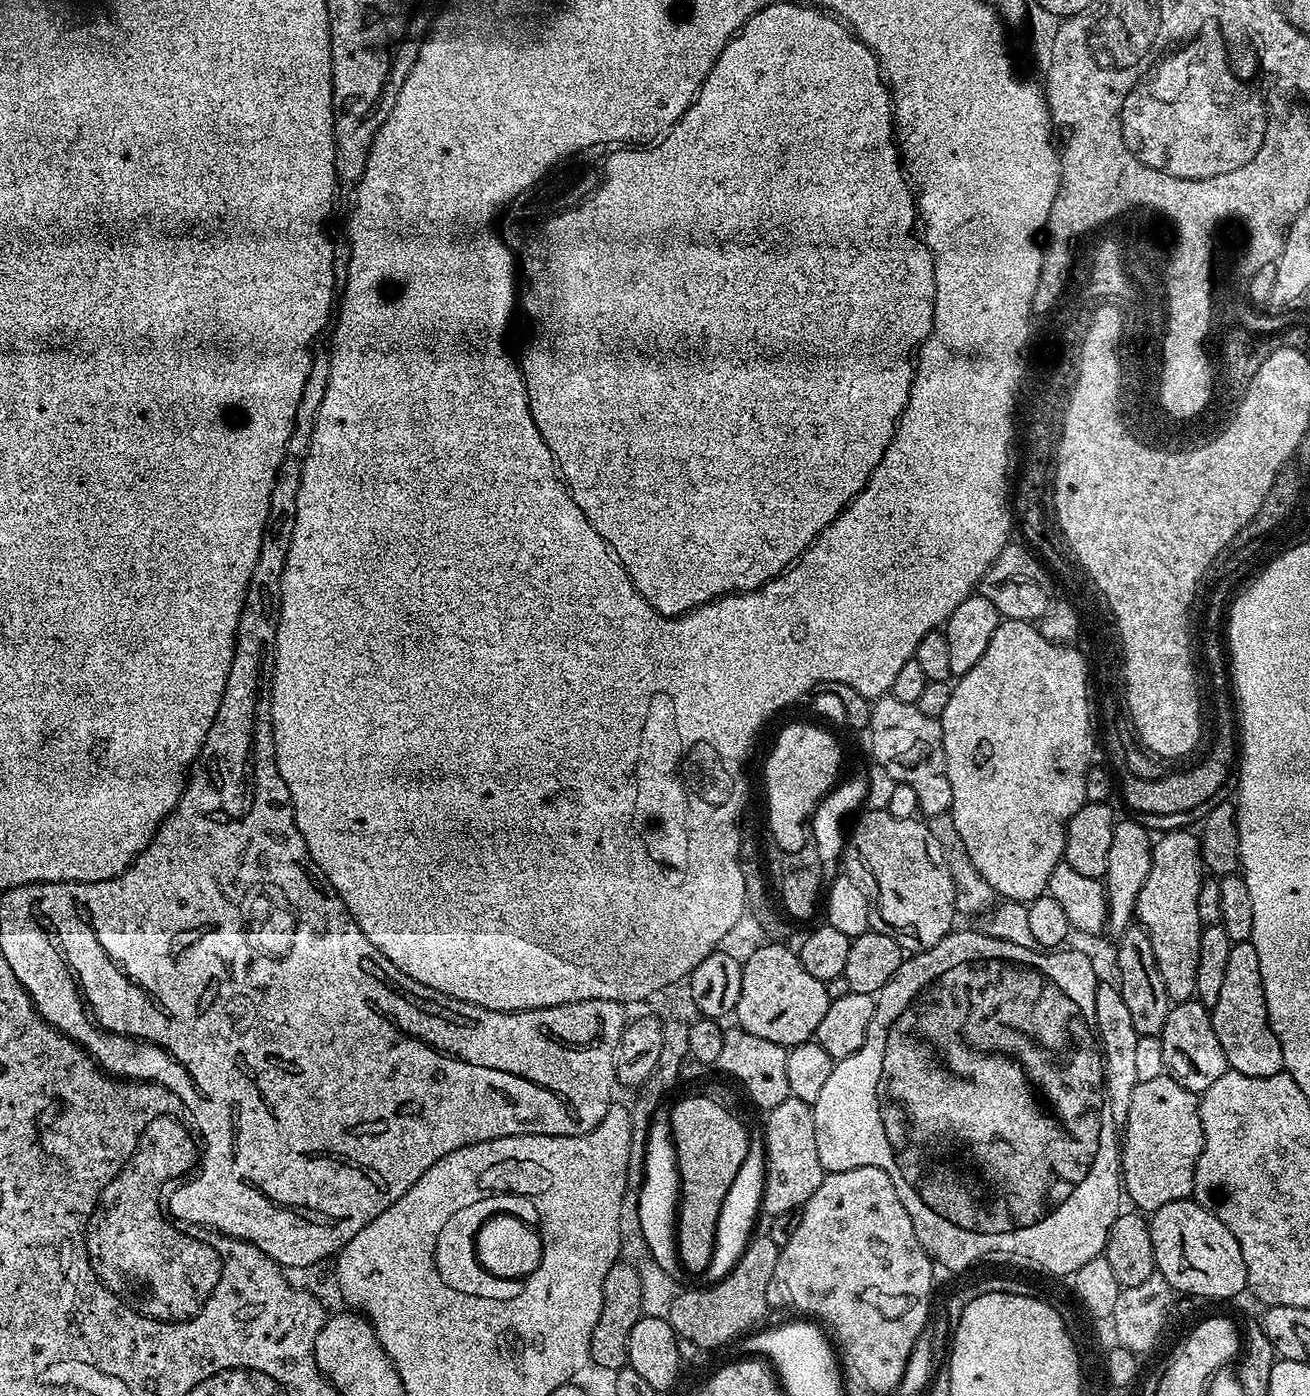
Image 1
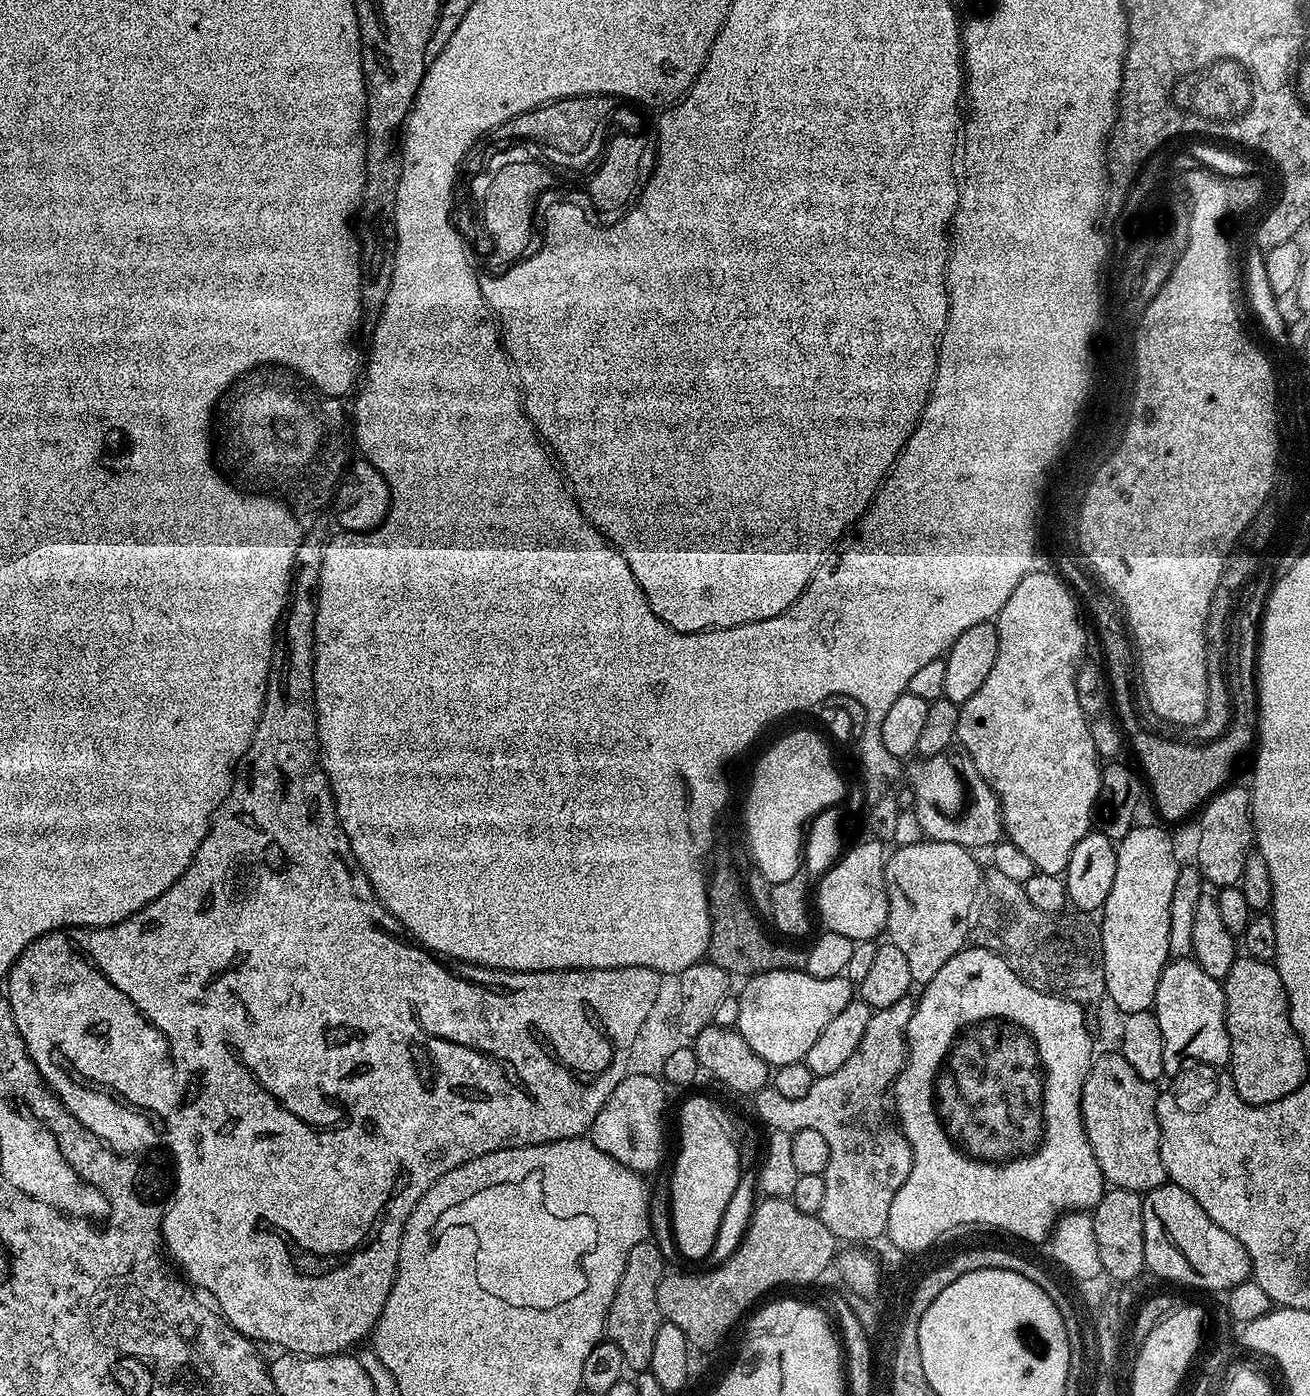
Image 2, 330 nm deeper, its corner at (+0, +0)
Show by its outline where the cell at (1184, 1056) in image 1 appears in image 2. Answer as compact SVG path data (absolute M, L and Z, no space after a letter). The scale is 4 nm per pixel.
M1172 958L1158 978L1154 1011L1162 1029L1162 1062L1165 1073L1176 1074L1186 1062L1223 1069L1232 1059L1224 1017L1224 989L1191 958Z

